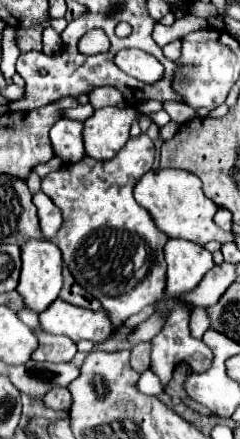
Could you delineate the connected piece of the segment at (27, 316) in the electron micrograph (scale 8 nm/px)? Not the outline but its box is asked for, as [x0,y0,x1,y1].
[17,309,39,332]

